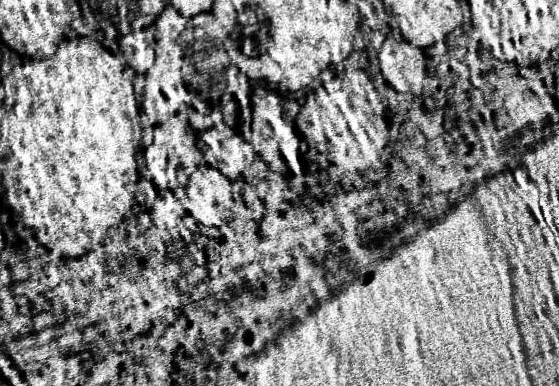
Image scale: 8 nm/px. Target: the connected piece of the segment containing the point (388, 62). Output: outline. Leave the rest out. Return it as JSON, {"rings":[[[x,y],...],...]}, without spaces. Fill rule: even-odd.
{"rings":[[[391,34],[383,40],[377,58],[383,78],[397,92],[417,92],[423,86],[427,78],[425,58],[417,48],[397,34]]]}

